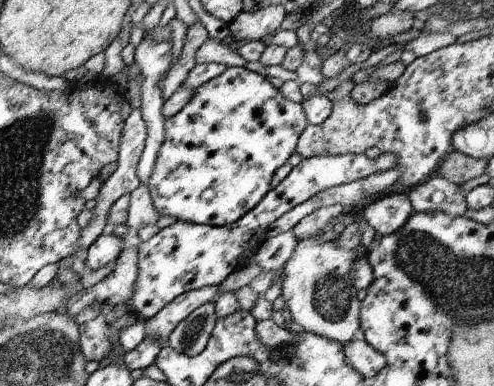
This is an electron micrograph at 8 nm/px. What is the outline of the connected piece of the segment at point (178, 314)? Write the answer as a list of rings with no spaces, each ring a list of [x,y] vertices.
[[[221,283],[187,292],[179,296],[173,303],[167,304],[167,307],[163,308],[154,319],[147,320],[147,336],[157,338],[159,344],[167,344],[171,332],[181,320],[185,320],[199,306],[203,306],[207,302],[217,302],[217,298],[221,296],[220,285]]]

